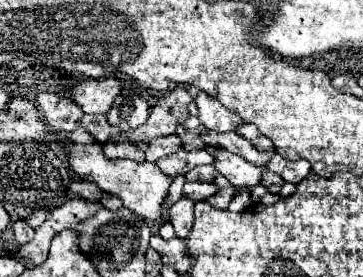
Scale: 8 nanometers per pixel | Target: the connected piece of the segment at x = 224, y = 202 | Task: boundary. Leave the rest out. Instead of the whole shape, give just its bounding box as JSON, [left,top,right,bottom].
[209,186,235,208]

